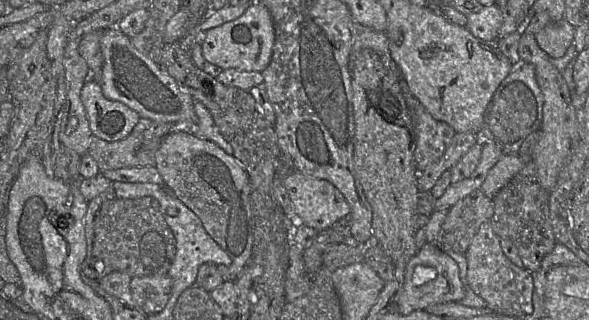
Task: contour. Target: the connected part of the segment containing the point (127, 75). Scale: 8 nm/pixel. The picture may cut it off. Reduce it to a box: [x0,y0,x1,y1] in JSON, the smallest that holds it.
[100,27,194,128]

